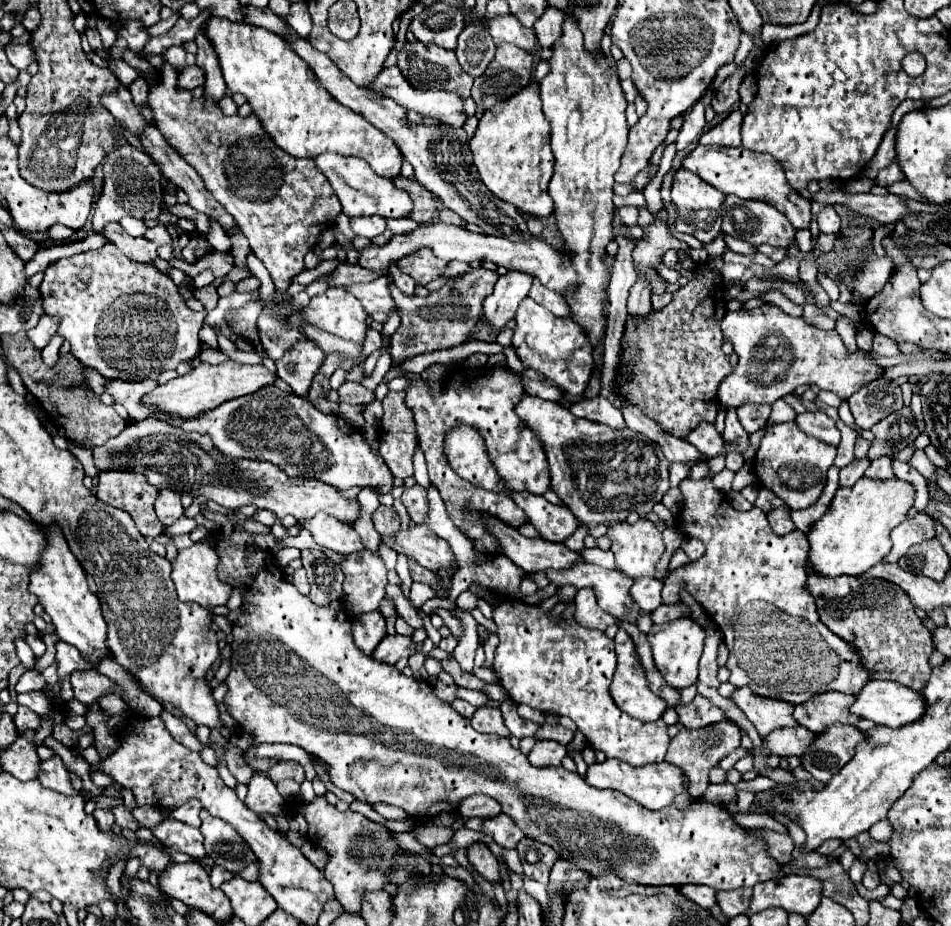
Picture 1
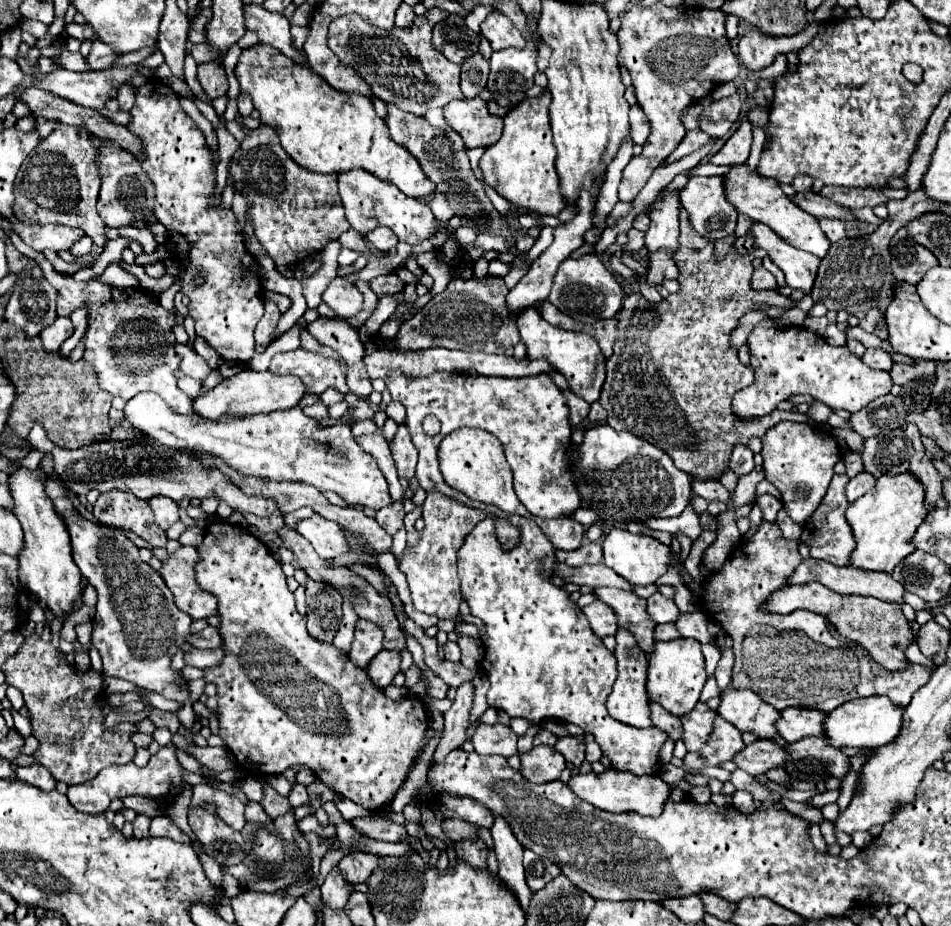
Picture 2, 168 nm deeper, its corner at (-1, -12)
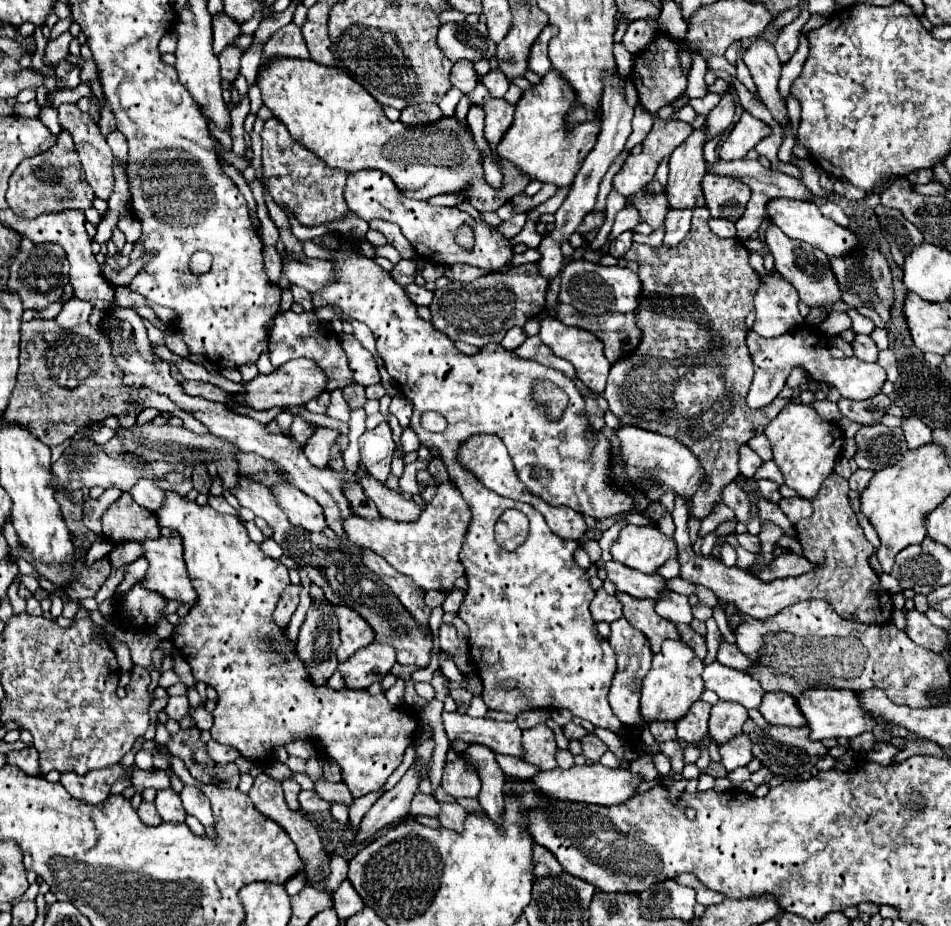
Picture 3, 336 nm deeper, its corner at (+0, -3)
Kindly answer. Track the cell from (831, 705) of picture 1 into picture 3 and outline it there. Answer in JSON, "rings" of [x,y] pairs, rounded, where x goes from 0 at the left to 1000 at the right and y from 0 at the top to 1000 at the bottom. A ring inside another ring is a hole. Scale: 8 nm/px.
{"rings":[[[804,748],[800,759],[800,772],[811,783],[828,783],[828,785],[846,785],[849,776],[842,770],[838,757],[830,748]]]}

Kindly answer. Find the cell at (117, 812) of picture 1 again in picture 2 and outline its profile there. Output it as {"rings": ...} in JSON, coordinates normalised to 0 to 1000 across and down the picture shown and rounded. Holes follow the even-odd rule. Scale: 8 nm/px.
{"rings":[[[147,879],[147,881],[141,886],[141,903],[145,903],[145,905],[156,903],[156,894],[158,894],[158,883],[151,881],[151,879]]]}

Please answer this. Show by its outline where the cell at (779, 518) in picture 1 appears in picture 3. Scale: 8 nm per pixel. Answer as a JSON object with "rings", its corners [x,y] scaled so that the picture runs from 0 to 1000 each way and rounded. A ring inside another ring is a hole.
{"rings":[[[830,537],[830,539],[821,539],[819,541],[819,548],[821,548],[821,552],[828,556],[828,560],[836,567],[836,565],[840,565],[842,560],[846,560],[846,558],[851,558],[853,556],[853,543],[851,541],[846,541],[846,539],[842,539],[842,537]]]}

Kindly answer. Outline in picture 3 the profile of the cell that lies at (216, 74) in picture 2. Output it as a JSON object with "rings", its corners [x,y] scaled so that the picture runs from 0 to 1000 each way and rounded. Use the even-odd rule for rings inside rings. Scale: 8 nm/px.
{"rings":[[[239,51],[230,57],[230,70],[232,70],[232,83],[241,90],[247,87],[249,79],[251,79],[251,62],[253,62],[253,53],[249,51]]]}

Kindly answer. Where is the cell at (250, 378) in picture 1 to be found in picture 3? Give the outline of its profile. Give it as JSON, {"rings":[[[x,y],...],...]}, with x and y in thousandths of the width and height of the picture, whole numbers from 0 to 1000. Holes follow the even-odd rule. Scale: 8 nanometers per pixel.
{"rings":[[[308,388],[295,396],[291,396],[287,403],[277,405],[272,403],[266,411],[256,411],[258,422],[245,424],[241,440],[264,440],[268,444],[285,442],[291,437],[321,437],[323,433],[331,431],[338,422],[342,422],[342,405],[340,401],[325,388]]]}

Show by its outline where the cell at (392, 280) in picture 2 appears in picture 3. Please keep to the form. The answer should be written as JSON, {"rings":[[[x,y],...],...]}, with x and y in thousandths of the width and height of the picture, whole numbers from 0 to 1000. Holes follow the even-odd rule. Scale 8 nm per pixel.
{"rings":[[[422,280],[422,282],[413,288],[411,299],[413,299],[420,308],[432,306],[434,299],[436,299],[436,284],[434,284],[434,282],[428,282],[428,280]]]}

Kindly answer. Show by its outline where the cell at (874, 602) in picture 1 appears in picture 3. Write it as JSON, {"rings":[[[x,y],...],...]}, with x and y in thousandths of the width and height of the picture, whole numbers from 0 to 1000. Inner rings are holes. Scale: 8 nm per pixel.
{"rings":[[[880,511],[872,513],[872,517],[868,517],[868,522],[863,524],[863,530],[859,532],[859,539],[853,541],[855,556],[842,560],[842,565],[836,567],[844,597],[853,608],[859,610],[859,617],[830,625],[815,625],[809,630],[802,630],[798,623],[788,621],[777,612],[762,612],[758,606],[731,599],[722,573],[725,552],[720,539],[710,539],[710,550],[706,556],[710,563],[708,580],[712,582],[712,591],[714,591],[716,623],[725,630],[746,634],[760,651],[773,651],[777,660],[794,668],[813,666],[821,658],[844,647],[865,647],[880,660],[882,666],[891,671],[903,671],[907,675],[937,673],[941,660],[937,640],[924,632],[924,623],[918,621],[918,614],[912,608],[912,602],[920,597],[920,591],[910,582],[907,571],[899,558],[899,552],[893,545],[891,530],[893,524],[884,513]]]}

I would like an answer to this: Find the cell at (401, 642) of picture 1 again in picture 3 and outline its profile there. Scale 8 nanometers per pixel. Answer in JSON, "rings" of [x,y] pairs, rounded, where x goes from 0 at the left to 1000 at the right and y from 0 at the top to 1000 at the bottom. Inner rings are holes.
{"rings":[[[390,694],[371,707],[371,712],[356,718],[359,729],[363,731],[363,742],[367,744],[386,744],[388,740],[401,735],[411,720],[415,718],[415,703],[409,697]]]}

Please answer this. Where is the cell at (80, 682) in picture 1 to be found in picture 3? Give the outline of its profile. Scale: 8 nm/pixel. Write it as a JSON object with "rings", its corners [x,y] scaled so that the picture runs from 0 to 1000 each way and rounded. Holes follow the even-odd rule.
{"rings":[[[178,753],[178,774],[184,779],[190,779],[197,772],[199,772],[197,753]]]}

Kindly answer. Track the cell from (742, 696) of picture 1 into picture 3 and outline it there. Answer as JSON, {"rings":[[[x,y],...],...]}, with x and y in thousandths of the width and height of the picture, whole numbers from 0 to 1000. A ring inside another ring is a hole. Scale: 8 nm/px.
{"rings":[[[752,714],[741,720],[739,733],[741,733],[741,742],[752,746],[760,757],[777,759],[785,768],[800,763],[804,746],[794,733],[790,733],[781,725],[771,725],[769,720],[762,720]]]}

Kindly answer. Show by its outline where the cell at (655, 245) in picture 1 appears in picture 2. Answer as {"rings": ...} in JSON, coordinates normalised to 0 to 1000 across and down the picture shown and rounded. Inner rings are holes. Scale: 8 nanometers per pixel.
{"rings":[[[715,205],[698,207],[696,216],[692,216],[686,225],[683,233],[683,248],[679,251],[679,268],[683,272],[690,272],[694,268],[707,270],[711,274],[713,270],[713,231],[715,231]]]}

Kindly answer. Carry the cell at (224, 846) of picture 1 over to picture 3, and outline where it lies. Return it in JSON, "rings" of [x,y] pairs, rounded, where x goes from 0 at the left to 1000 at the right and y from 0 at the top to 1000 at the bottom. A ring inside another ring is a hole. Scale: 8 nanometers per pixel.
{"rings":[[[192,850],[192,854],[188,859],[190,859],[192,871],[199,880],[207,882],[213,889],[213,893],[226,893],[220,863],[207,850]]]}

